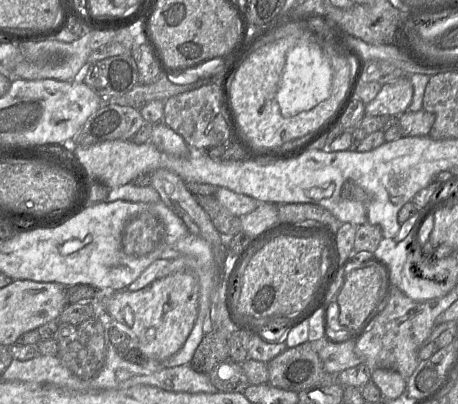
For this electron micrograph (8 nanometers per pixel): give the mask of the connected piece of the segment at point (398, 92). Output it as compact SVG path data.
M408 78L382 85L377 96L365 105L367 116L400 116L407 111L413 97L413 86Z

